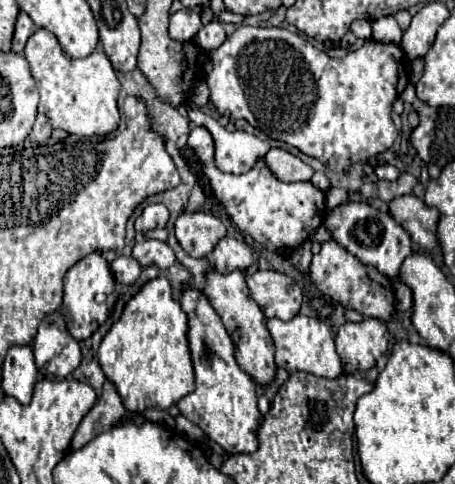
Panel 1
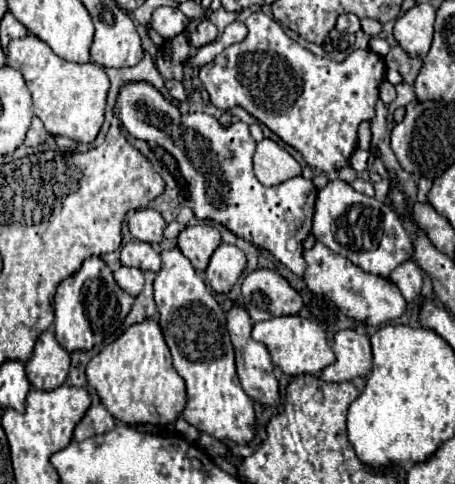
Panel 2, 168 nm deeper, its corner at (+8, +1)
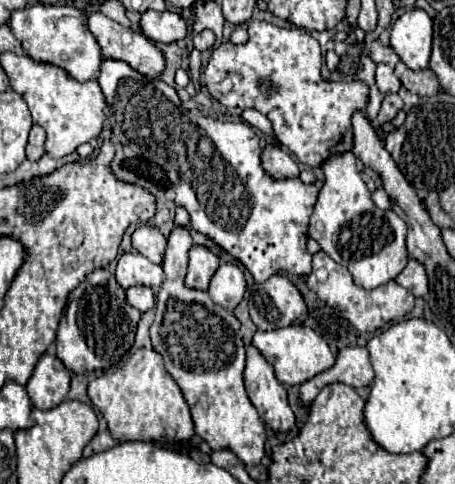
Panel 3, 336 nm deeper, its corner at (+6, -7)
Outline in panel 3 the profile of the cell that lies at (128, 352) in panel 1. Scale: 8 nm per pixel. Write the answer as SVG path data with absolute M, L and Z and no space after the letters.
M140 348L122 370L114 374L104 374L102 378L94 378L88 386L88 396L92 400L92 406L104 416L108 430L116 442L122 440L180 442L190 440L194 436L190 408L178 384L164 370L162 356L156 354L156 350L152 348Z

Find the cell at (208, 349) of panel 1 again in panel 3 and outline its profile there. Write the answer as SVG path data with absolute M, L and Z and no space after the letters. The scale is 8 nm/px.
M174 226L174 230L168 236L168 248L164 256L164 286L158 292L156 298L156 318L150 328L150 338L152 338L152 348L164 358L164 368L166 372L174 378L174 382L180 386L190 412L194 420L196 434L210 444L212 450L230 450L234 452L246 466L256 466L266 454L266 428L264 422L260 420L256 408L252 406L246 390L244 390L244 362L246 362L246 346L240 336L240 322L238 318L230 312L224 310L222 306L214 304L204 290L192 290L186 288L184 276L186 276L186 266L188 266L188 250L192 248L192 238L190 230L182 226Z

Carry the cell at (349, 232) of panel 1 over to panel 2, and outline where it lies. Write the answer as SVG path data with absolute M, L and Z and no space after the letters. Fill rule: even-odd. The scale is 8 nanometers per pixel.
M334 180L328 182L326 188L318 190L316 200L316 212L314 212L314 226L312 234L318 242L326 244L330 250L346 256L350 262L360 266L364 272L376 274L376 276L388 276L396 266L410 260L414 254L412 240L408 232L404 230L398 214L386 206L384 202L378 202L376 198L370 198L366 194L354 192L346 182ZM338 228L346 230L348 244L340 244L336 238Z

